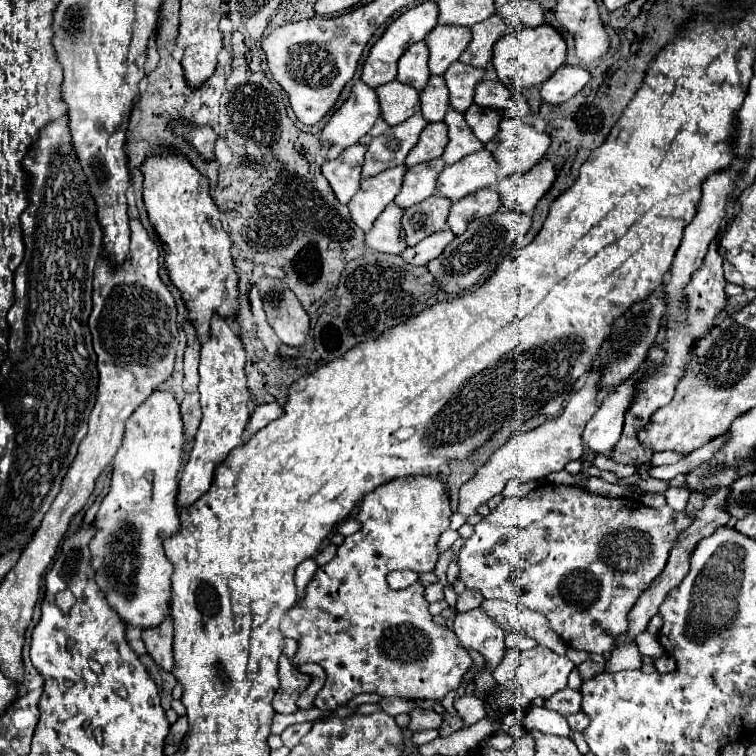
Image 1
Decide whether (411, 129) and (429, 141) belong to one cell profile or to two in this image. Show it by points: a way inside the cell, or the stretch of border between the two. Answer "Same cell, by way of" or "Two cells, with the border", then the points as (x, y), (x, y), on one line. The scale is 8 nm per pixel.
Two cells, with the border (405, 164), (407, 155), (409, 155), (409, 153), (417, 146), (417, 143), (419, 142), (419, 137), (421, 136), (423, 129), (425, 129), (428, 123)

